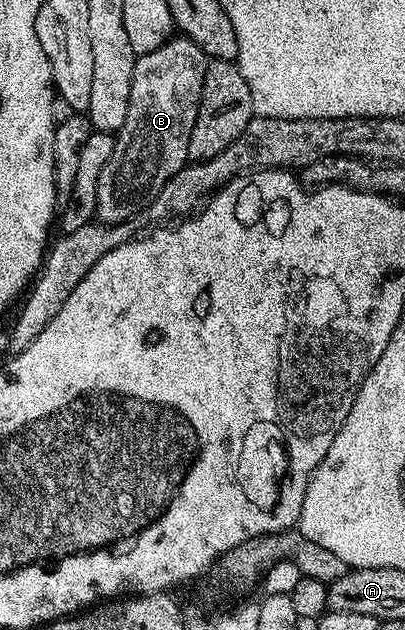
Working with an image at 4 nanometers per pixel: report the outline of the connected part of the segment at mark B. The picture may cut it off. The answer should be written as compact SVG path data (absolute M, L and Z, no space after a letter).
M173 36L162 44L162 48L154 48L154 52L141 54L137 57L134 76L130 84L130 108L126 108L126 124L122 124L122 128L115 135L116 143L114 144L114 152L110 152L110 160L106 160L106 168L102 168L102 176L98 176L96 218L101 223L126 222L129 218L133 218L135 214L139 214L144 207L156 199L158 192L166 184L166 180L173 178L189 161L188 145L190 144L190 132L194 132L194 120L198 120L198 104L202 96L202 80L206 76L206 68L208 67L209 61L210 59L202 52L202 48L198 48L198 44L194 44L194 40L183 36Z

